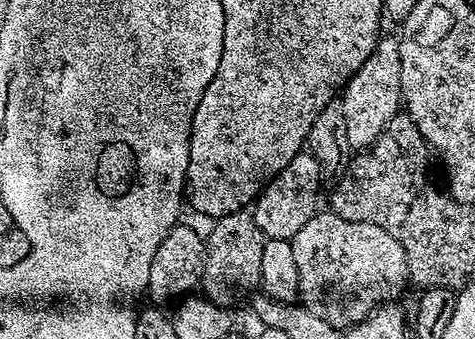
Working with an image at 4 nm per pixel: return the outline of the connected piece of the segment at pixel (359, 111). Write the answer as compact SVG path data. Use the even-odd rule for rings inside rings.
M379 37L372 56L360 64L360 68L346 82L340 99L344 104L345 127L348 128L348 144L351 151L361 152L381 136L403 105L400 88L400 44L398 38Z

